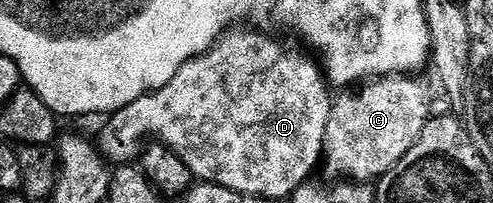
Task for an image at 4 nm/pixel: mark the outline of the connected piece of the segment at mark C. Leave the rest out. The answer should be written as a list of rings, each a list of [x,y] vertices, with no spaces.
[[[410,74],[396,76],[380,76],[369,82],[359,83],[349,90],[342,90],[333,97],[328,114],[328,126],[324,126],[324,146],[321,163],[326,164],[326,172],[334,182],[374,182],[377,181],[420,138],[426,123],[432,118],[430,112],[430,92],[424,85]]]

